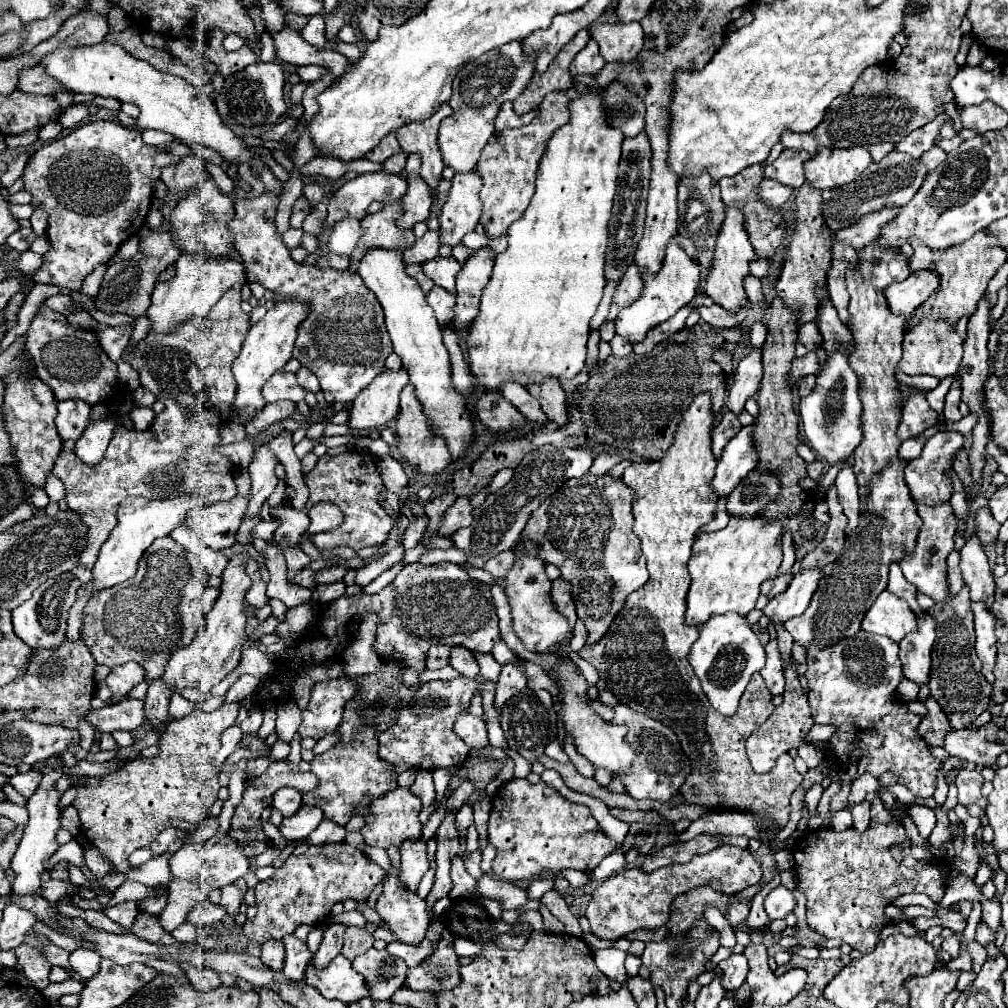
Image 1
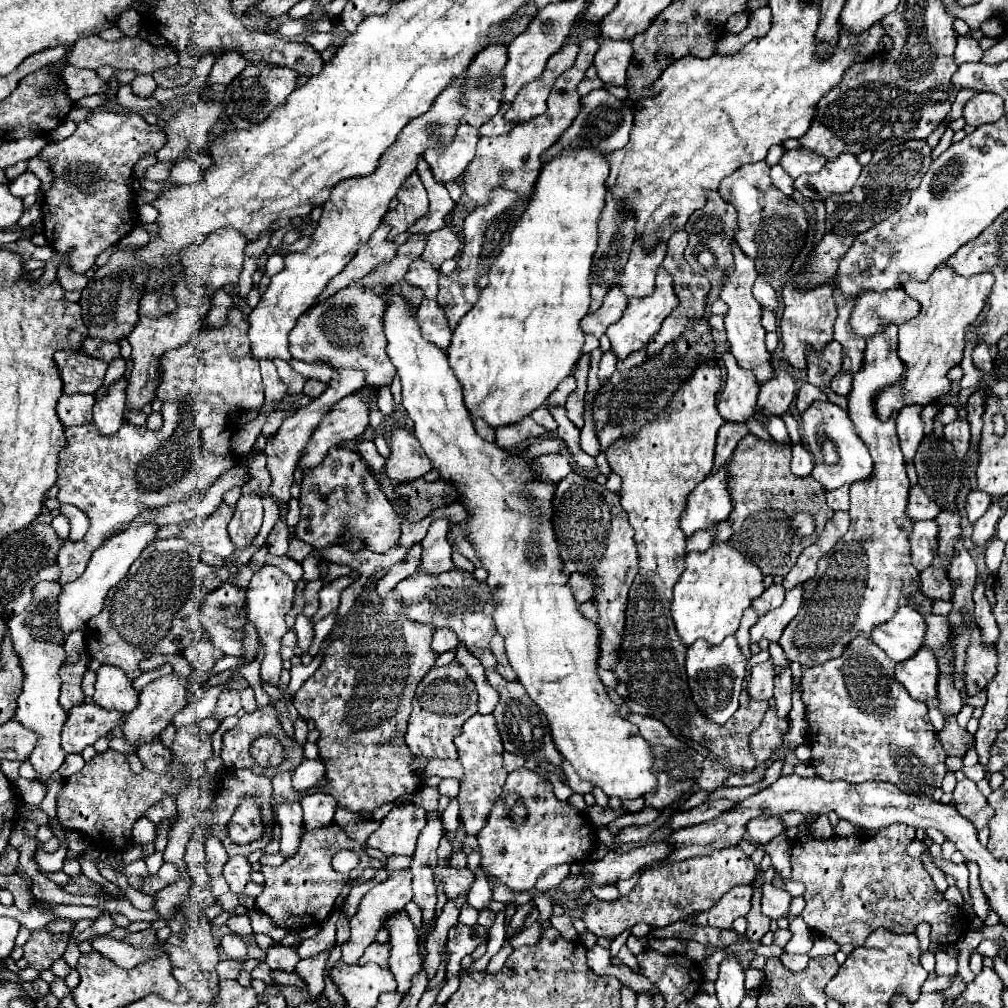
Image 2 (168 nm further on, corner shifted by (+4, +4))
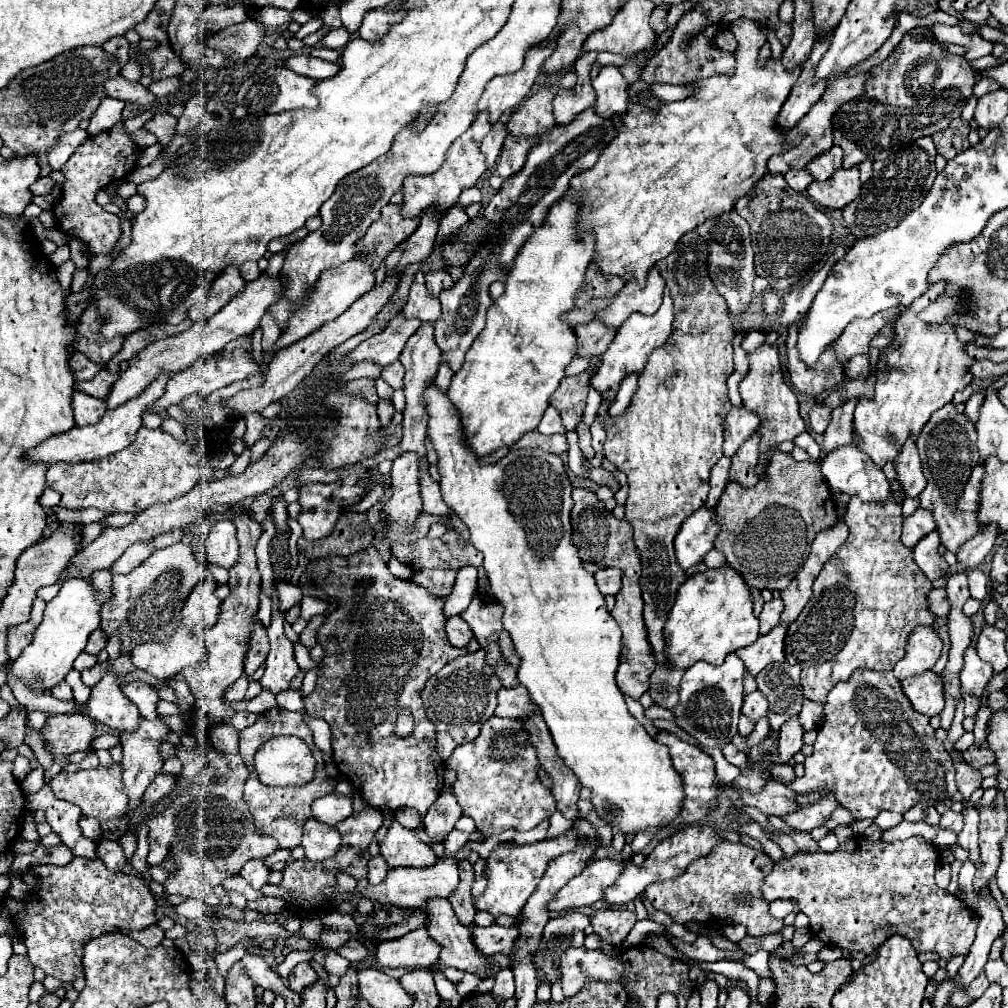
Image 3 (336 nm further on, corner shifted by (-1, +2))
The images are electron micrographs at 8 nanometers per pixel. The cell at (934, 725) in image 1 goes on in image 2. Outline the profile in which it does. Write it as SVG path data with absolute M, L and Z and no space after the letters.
M954 716L948 718L948 724L938 734L938 740L942 742L942 746L944 746L944 750L946 750L948 756L964 758L966 750L974 748L974 736L968 734L964 728L960 728Z

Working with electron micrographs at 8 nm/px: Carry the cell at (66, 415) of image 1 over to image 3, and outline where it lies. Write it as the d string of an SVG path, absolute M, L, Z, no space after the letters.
M73 392L73 416L75 416L75 424L77 426L89 426L101 420L101 416L105 414L105 400L87 396L83 392Z

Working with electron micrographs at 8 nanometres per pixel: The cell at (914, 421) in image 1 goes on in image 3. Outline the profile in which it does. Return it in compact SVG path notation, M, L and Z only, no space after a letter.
M907 438L907 442L903 444L895 460L895 470L907 496L917 496L923 492L925 476L921 472L921 458L919 458L919 450L913 438Z

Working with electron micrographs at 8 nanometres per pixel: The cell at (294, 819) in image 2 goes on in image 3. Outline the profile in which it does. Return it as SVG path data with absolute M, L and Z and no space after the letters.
M309 818L303 824L301 846L305 850L307 860L325 860L339 850L341 836L335 828L327 828L325 824L319 824L315 818Z

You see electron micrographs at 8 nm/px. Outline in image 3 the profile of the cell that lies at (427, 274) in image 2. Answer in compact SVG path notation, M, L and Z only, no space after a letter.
M423 272L415 274L411 292L409 292L409 302L403 308L403 314L407 318L419 318L423 322L435 322L441 316L441 302L429 294L425 288L425 278Z

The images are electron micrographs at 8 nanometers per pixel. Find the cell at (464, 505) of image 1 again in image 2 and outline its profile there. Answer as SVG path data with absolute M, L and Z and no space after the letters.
M434 520L426 538L422 540L422 562L420 572L424 574L442 574L448 572L452 564L452 546L446 540L448 520Z

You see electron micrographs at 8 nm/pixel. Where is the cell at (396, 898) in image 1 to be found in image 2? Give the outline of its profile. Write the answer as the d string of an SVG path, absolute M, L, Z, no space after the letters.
M402 910L388 918L384 924L390 930L390 972L394 974L398 982L398 994L404 996L410 992L412 978L422 970L422 956L420 956L420 946L418 946L418 936L414 930L414 924L410 916Z

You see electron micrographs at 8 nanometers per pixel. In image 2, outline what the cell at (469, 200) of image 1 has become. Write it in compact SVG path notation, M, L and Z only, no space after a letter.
M446 226L438 232L432 232L428 236L428 242L426 242L426 250L424 254L420 256L422 260L430 262L436 270L440 270L440 264L448 258L454 258L458 256L458 250L460 250L460 240L456 238L456 234Z

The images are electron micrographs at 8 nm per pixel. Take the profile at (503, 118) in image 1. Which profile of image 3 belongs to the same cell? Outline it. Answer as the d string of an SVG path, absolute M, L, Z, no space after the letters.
M495 122L493 124L493 128L491 128L491 132L483 138L483 142L481 142L481 152L487 156L487 166L493 170L493 164L495 164L495 160L497 160L497 156L499 156L499 152L501 152L501 146L503 146L503 140L505 140L505 136L507 136L507 126L505 126L505 122Z

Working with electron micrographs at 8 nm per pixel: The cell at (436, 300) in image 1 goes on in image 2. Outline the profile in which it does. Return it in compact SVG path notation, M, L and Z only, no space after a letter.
M428 298L422 300L422 304L418 308L418 324L420 324L420 330L422 330L422 338L436 344L438 348L450 346L452 332L446 324L444 312L438 306L436 300L428 300Z

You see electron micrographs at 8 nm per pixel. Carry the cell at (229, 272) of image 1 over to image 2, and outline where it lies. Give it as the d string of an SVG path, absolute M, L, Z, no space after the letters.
M210 302L204 304L190 304L190 306L180 306L176 308L174 314L150 320L150 318L140 318L132 334L128 336L128 342L132 346L132 374L130 374L130 384L128 384L128 398L126 398L126 410L142 410L146 404L152 404L156 400L156 390L160 382L160 358L164 352L174 350L182 344L186 344L194 332L200 326L200 318L210 310Z

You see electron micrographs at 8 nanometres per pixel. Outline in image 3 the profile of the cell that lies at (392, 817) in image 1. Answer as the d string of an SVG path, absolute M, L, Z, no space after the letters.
M397 820L391 822L385 840L379 844L381 856L387 860L389 868L411 866L425 868L435 864L435 852L417 838L417 830L401 826Z

